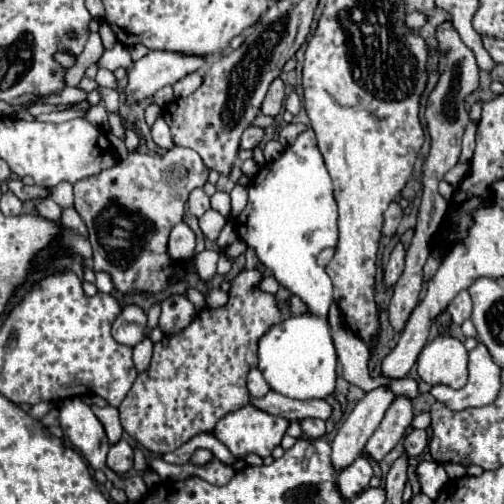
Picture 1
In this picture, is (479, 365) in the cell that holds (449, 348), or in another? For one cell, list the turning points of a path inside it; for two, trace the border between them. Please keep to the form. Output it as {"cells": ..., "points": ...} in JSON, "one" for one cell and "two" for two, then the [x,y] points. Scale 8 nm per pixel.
{"cells":"two","points":[[432,386],[447,385],[454,389],[464,387],[469,377],[469,352]]}

